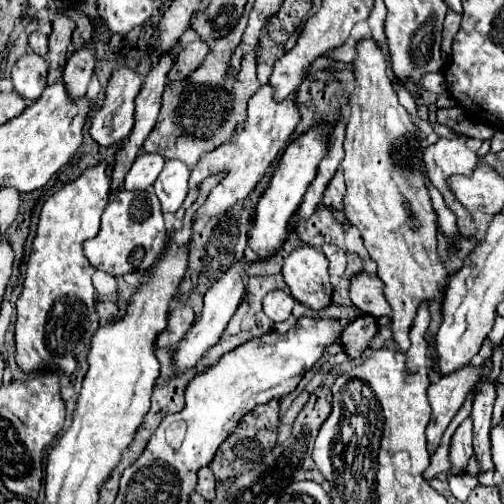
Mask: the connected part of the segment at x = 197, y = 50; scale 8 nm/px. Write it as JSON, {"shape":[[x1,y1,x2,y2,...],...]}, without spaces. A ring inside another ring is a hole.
{"shape":[[190,41,176,57,176,67,172,67,168,71,168,79,184,79,188,77,206,57,206,53,210,51,208,45,204,45,204,41]]}

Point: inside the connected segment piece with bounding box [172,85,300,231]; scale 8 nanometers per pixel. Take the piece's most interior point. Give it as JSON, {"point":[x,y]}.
{"point":[244,159]}

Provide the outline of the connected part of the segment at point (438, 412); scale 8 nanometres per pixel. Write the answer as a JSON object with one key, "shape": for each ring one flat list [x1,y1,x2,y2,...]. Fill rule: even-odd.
{"shape":[[464,367,458,369,456,373,442,375,432,381,428,387,428,401,432,407,432,419,426,429,426,439,428,439,428,453,432,455,440,447,442,433,450,425,452,417,458,413,462,407,466,393,478,383,478,377,482,375,480,369]]}

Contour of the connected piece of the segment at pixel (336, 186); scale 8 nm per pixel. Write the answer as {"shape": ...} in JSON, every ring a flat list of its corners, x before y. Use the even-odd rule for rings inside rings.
{"shape":[[338,169,336,175,332,177,332,181,330,181,328,187,326,187,322,205,328,207,328,209,342,209,342,197,344,197,344,193,346,193,346,185,344,185,342,171]]}

